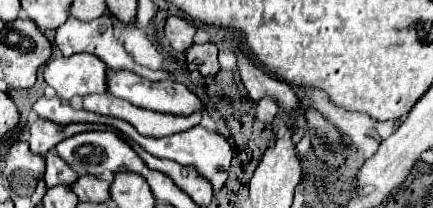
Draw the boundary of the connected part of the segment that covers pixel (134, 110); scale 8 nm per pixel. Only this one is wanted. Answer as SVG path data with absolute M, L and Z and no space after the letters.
M84 99L84 109L100 115L114 115L118 119L126 119L130 125L136 127L138 133L148 137L166 137L172 133L180 133L198 125L202 119L202 111L190 113L190 117L180 117L172 113L142 109L136 105L86 105L86 99Z

